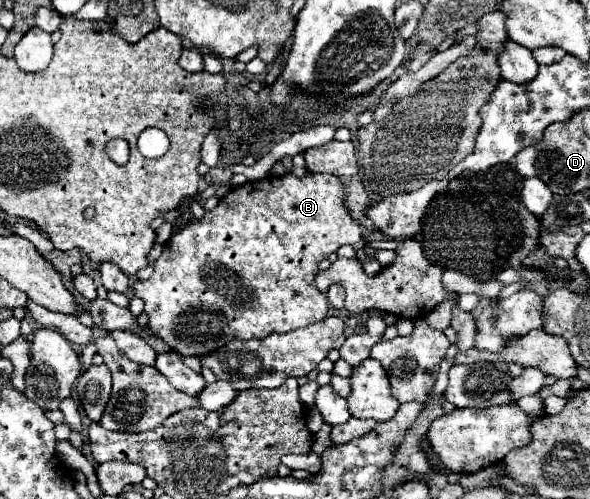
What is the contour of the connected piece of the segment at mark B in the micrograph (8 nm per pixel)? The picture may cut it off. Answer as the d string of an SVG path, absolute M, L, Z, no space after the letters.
M284 174L284 176L268 176L264 180L256 182L246 182L244 186L232 188L228 194L224 194L218 200L218 206L210 212L204 212L202 218L192 220L188 226L182 230L174 232L168 244L164 246L162 256L154 264L154 274L148 280L136 280L132 286L132 294L138 296L144 302L144 312L148 314L148 330L162 338L174 352L178 350L180 356L208 356L216 352L218 348L226 346L232 340L252 340L252 338L266 338L272 332L290 332L298 328L306 328L314 322L320 322L328 316L328 298L314 286L314 278L318 274L318 264L328 258L328 254L336 252L344 244L356 244L362 238L360 234L360 224L350 218L346 206L344 206L344 188L338 178L330 174L306 174L302 178L296 178L294 174Z

